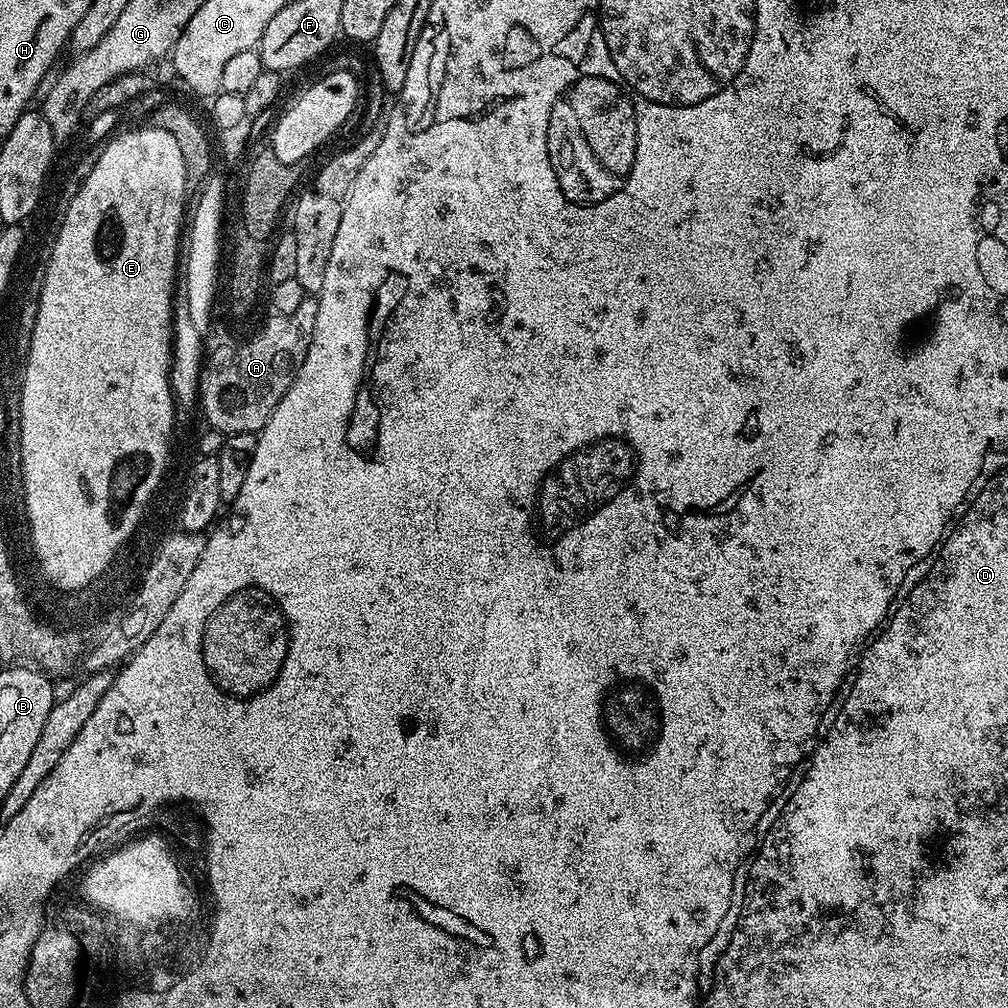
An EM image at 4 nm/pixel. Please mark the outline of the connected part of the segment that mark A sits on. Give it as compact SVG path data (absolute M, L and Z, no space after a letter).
M305 295L300 311L288 320L275 320L263 335L248 347L237 351L217 352L204 376L204 408L208 410L218 431L233 436L254 432L259 434L274 414L278 402L290 390L314 338L314 326L318 318L318 299Z

